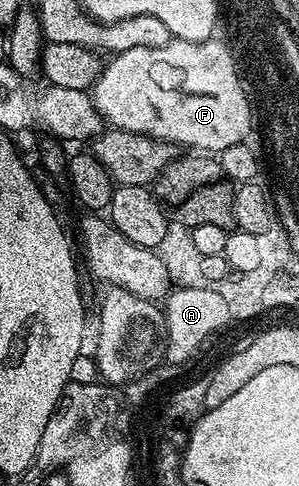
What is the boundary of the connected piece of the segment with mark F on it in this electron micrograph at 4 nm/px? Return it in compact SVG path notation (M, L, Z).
M173 39L162 47L130 47L109 61L90 96L111 128L170 141L177 147L193 145L196 151L229 149L247 138L254 109L232 77L230 53L220 39Z

